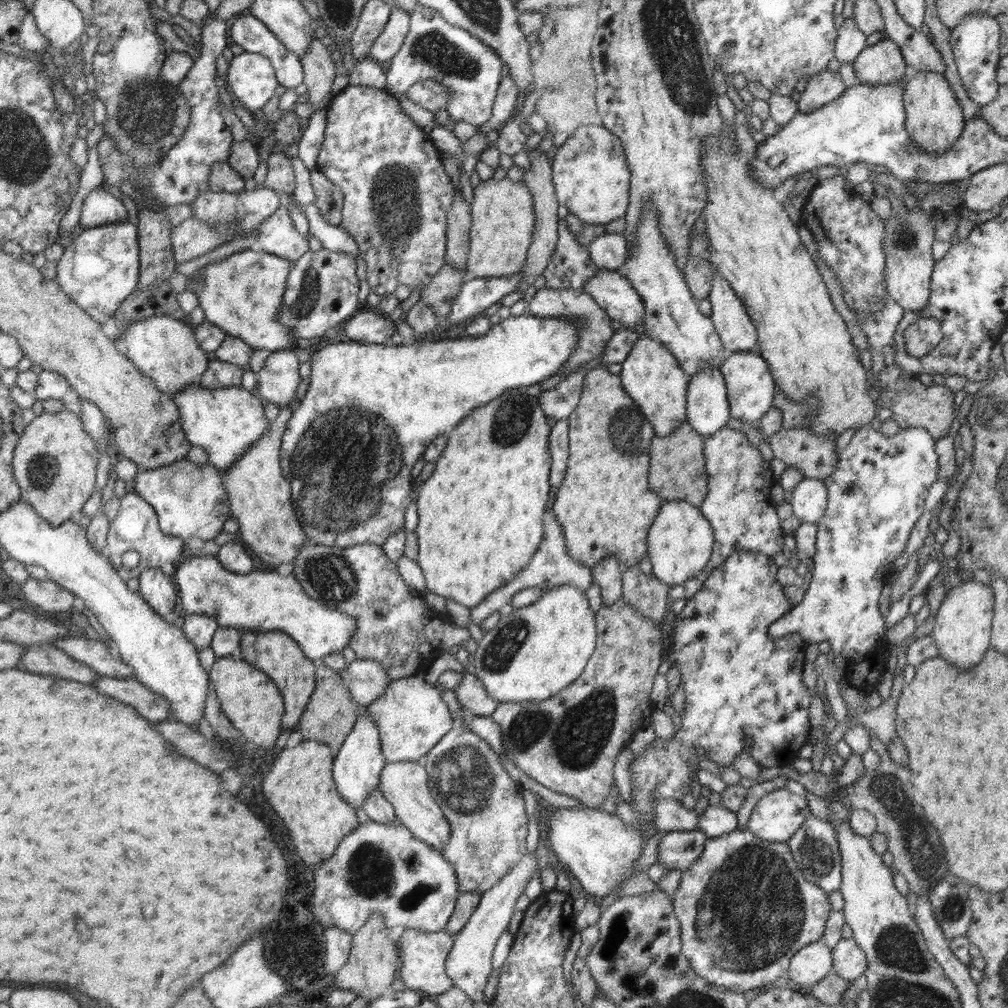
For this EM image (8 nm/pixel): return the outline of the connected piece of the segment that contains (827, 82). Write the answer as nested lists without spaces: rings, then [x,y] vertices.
[[[824,69],[808,80],[806,90],[802,92],[802,97],[797,102],[799,112],[814,112],[824,107],[824,104],[838,99],[844,90],[846,87],[840,73]]]

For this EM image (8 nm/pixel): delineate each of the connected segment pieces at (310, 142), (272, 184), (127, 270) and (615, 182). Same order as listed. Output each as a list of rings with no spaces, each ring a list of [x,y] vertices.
[[[326,111],[314,113],[298,144],[298,158],[310,171],[317,169],[318,154],[323,144],[326,128]]]
[[[271,154],[267,160],[268,173],[262,186],[275,190],[278,194],[292,195],[295,189],[295,174],[292,158],[284,154]]]
[[[128,222],[84,229],[74,243],[64,243],[55,281],[80,308],[104,324],[119,304],[139,286],[139,242],[137,227]]]
[[[580,126],[556,152],[552,180],[560,206],[566,206],[581,222],[607,225],[626,215],[631,172],[618,136],[602,126]]]

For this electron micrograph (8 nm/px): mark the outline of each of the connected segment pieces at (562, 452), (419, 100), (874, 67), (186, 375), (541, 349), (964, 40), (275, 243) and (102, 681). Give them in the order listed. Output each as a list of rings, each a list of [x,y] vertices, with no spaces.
[[[558,419],[556,424],[551,427],[549,434],[549,453],[551,456],[549,483],[552,486],[559,487],[565,477],[569,459],[568,420]]]
[[[427,79],[408,88],[407,98],[421,108],[436,114],[439,110],[448,110],[450,96],[452,96],[450,91],[442,85],[442,82]]]
[[[885,37],[874,45],[864,47],[854,59],[853,67],[858,84],[864,85],[892,85],[898,81],[904,81],[910,73],[898,44]]]
[[[154,315],[129,324],[120,333],[117,344],[136,369],[149,376],[156,388],[170,396],[189,384],[197,383],[209,364],[207,352],[199,347],[195,339],[192,324],[170,316]]]
[[[526,312],[520,316],[511,315],[502,319],[499,324],[490,326],[482,336],[473,337],[469,335],[461,339],[443,339],[441,341],[424,338],[401,345],[393,343],[368,345],[350,341],[350,343],[326,345],[321,350],[314,350],[311,354],[312,368],[310,368],[308,390],[304,398],[301,398],[298,405],[293,408],[291,417],[286,423],[286,430],[281,438],[280,449],[282,474],[291,483],[292,506],[295,508],[295,515],[307,536],[307,541],[316,545],[336,545],[340,548],[350,548],[355,544],[364,543],[381,546],[392,533],[403,530],[405,510],[413,501],[410,491],[414,478],[412,478],[410,472],[412,472],[414,464],[422,459],[422,452],[426,450],[426,446],[434,438],[447,437],[469,412],[497,399],[504,391],[529,387],[557,374],[565,366],[568,357],[570,357],[570,352],[577,345],[577,336],[579,336],[579,328],[571,320],[564,317],[542,318]]]
[[[982,13],[963,16],[960,22],[951,29],[949,43],[963,88],[968,93],[968,97],[980,105],[980,108],[996,99],[1000,86],[996,78],[999,60],[1002,57],[999,53],[1000,37],[1001,28],[998,21],[995,17],[986,16]]]
[[[280,205],[262,225],[254,250],[266,251],[295,263],[308,252],[307,236],[300,235],[291,220],[287,206]]]
[[[99,676],[95,680],[96,688],[104,692],[106,696],[124,702],[140,716],[144,716],[148,722],[162,722],[171,719],[170,704],[164,696],[151,691],[135,678],[112,678],[110,676]]]

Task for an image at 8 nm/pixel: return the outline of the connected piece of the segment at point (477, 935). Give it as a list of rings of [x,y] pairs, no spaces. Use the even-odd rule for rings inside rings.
[[[528,852],[524,853],[522,858],[517,862],[517,865],[514,865],[496,884],[493,884],[493,887],[489,891],[483,892],[476,910],[472,913],[464,928],[454,936],[454,944],[448,953],[445,969],[448,976],[452,979],[453,986],[463,990],[474,1002],[478,1002],[484,998],[484,988],[494,969],[491,960],[492,952],[496,948],[496,942],[498,942],[498,938],[504,932],[504,928],[508,927],[510,918],[514,914],[516,901],[524,893],[528,881],[537,873],[538,865],[539,858],[537,852],[534,855]]]

